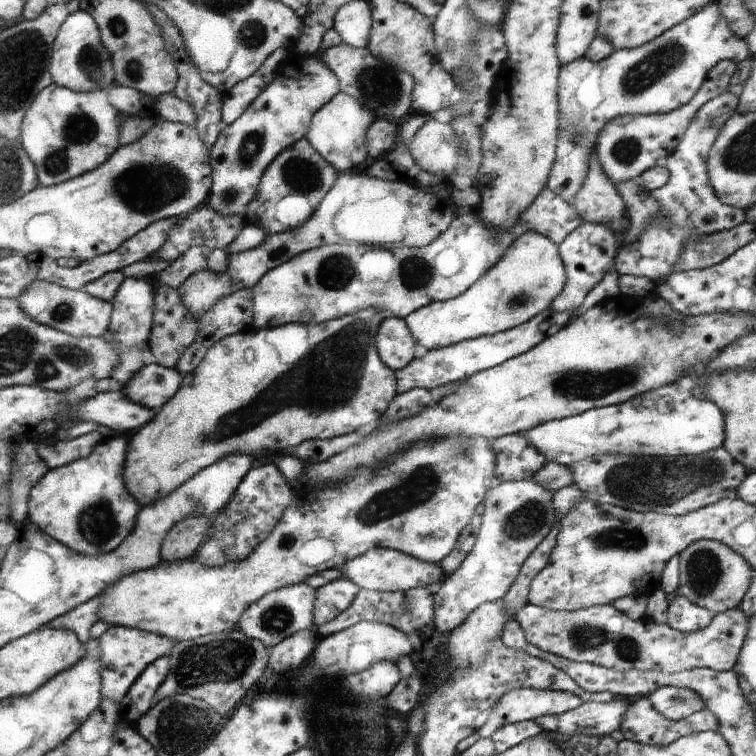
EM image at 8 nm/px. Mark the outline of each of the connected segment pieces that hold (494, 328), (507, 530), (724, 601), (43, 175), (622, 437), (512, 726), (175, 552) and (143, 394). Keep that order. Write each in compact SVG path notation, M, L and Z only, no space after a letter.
M534 230L519 231L512 246L504 252L503 258L492 269L488 269L466 293L446 302L431 302L404 318L416 344L424 346L428 351L456 345L458 342L515 328L536 317L536 314L550 309L552 302L555 302L567 285L567 267L564 266L562 255L558 254L558 247L551 239Z
M532 479L501 482L487 494L483 504L482 524L472 550L452 574L444 577L436 591L434 624L440 634L458 628L484 602L506 596L524 560L559 522L554 493Z
M700 539L679 554L677 593L714 614L737 608L750 588L750 563L723 542Z
M52 83L34 98L32 108L24 119L23 142L38 172L41 186L54 186L88 171L98 169L120 146L120 122L123 113L126 118L154 119L155 98L142 94L139 90L115 84L106 90L76 92Z
M676 383L638 394L628 402L587 410L586 413L545 422L523 432L548 461L571 466L586 457L616 455L698 456L726 441L726 415L715 402L700 400L686 385Z
M534 721L502 724L490 738L495 743L496 753L503 753L529 738L543 733L543 727Z
M194 515L183 518L164 538L161 548L162 560L172 562L192 558L192 554L206 536L206 530L210 532L206 522L210 522L210 517Z
M153 363L141 368L120 388L132 402L150 410L159 410L182 386L183 375L179 371Z

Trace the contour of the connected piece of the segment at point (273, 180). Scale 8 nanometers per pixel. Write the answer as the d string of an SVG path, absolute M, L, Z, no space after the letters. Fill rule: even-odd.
M307 137L300 140L298 144L292 145L290 149L283 150L280 158L274 158L270 166L272 170L268 170L268 174L264 174L264 182L260 182L260 194L256 194L256 202L252 202L252 206L247 206L245 219L247 224L260 224L261 228L268 228L272 232L284 231L280 224L272 224L272 214L280 198L300 190L306 198L310 198L310 204L318 208L320 201L327 196L337 181L336 170L311 145L311 142L308 142Z

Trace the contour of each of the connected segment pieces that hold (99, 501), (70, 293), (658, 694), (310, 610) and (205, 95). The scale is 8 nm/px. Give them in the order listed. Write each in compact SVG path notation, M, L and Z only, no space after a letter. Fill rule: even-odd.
M116 435L102 438L95 449L83 459L69 462L67 465L49 469L49 471L32 488L29 502L30 521L40 530L68 546L76 554L98 556L104 552L116 550L119 544L135 530L137 514L142 506L128 492L124 478L124 465L127 462L129 435Z
M36 280L32 282L32 286L20 296L26 314L32 317L34 322L39 322L44 326L55 328L64 334L75 336L76 338L82 337L100 337L101 334L107 332L111 324L111 314L114 312L114 303L108 302L104 299L94 298L90 294L82 290L74 290L58 286L54 282L46 282L46 280Z
M661 686L650 696L655 709L668 720L682 720L705 708L696 691L684 687Z
M300 583L284 586L278 590L267 593L258 602L242 614L238 628L248 635L248 638L259 640L266 646L276 646L286 637L291 637L300 630L315 628L316 592L312 586Z
M190 68L190 76L182 78L188 84L176 86L175 95L180 100L185 100L194 109L196 115L195 128L204 142L204 146L212 147L220 131L226 126L222 120L222 105L225 95L220 94L216 88L198 80L198 70ZM194 82L194 84L192 84Z

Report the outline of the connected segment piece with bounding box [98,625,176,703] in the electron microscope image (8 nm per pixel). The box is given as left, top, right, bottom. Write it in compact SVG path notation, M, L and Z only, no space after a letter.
M110 626L100 637L100 662L103 670L103 698L110 698L114 702L120 702L138 676L146 670L148 664L152 664L158 658L169 658L176 642L152 632L138 630L138 628L126 628L126 626Z

